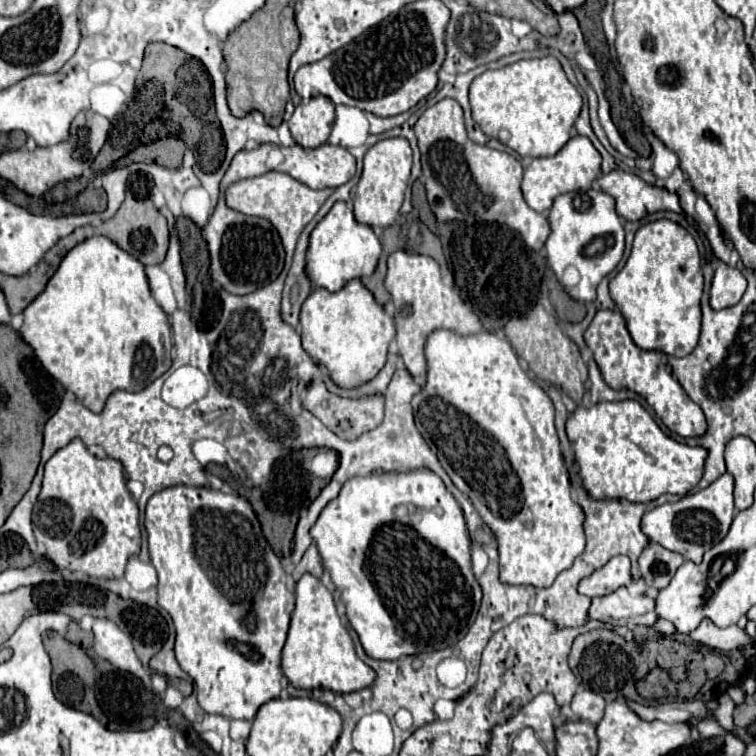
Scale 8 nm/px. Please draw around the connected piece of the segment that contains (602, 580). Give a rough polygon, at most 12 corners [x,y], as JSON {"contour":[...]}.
{"contour":[[615,556],[581,580],[579,592],[611,594],[633,582],[631,560]]}

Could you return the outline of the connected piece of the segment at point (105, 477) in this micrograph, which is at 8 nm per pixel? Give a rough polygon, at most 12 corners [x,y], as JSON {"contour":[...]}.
{"contour":[[75,438],[45,464],[33,532],[67,570],[139,554],[123,466]]}

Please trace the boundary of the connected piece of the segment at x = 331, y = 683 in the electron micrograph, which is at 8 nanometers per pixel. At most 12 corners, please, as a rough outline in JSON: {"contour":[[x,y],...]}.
{"contour":[[295,588],[281,670],[295,688],[369,688],[333,594]]}

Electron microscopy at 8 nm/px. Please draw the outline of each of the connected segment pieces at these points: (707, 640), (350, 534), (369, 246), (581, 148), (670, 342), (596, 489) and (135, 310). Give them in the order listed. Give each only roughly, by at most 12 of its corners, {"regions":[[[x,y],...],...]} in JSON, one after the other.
{"regions":[[[707,618],[689,638],[721,652],[753,642],[739,626],[719,628]],[[433,470],[349,478],[309,534],[371,658],[475,622]],[[335,202],[311,232],[305,274],[337,292],[371,276],[381,242]],[[573,136],[555,156],[535,158],[521,184],[545,212],[559,194],[589,190],[601,154]],[[671,220],[639,228],[609,282],[641,350],[699,342],[697,244]],[[637,400],[567,420],[591,500],[653,502],[699,484],[707,450]],[[77,244],[21,338],[91,412],[171,366],[145,266]]]}

